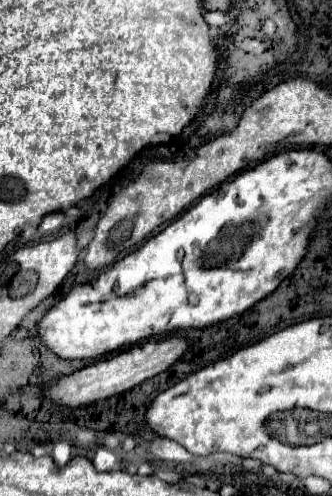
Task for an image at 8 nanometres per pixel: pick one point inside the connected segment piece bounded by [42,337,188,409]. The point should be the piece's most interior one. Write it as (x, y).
(108, 377)

